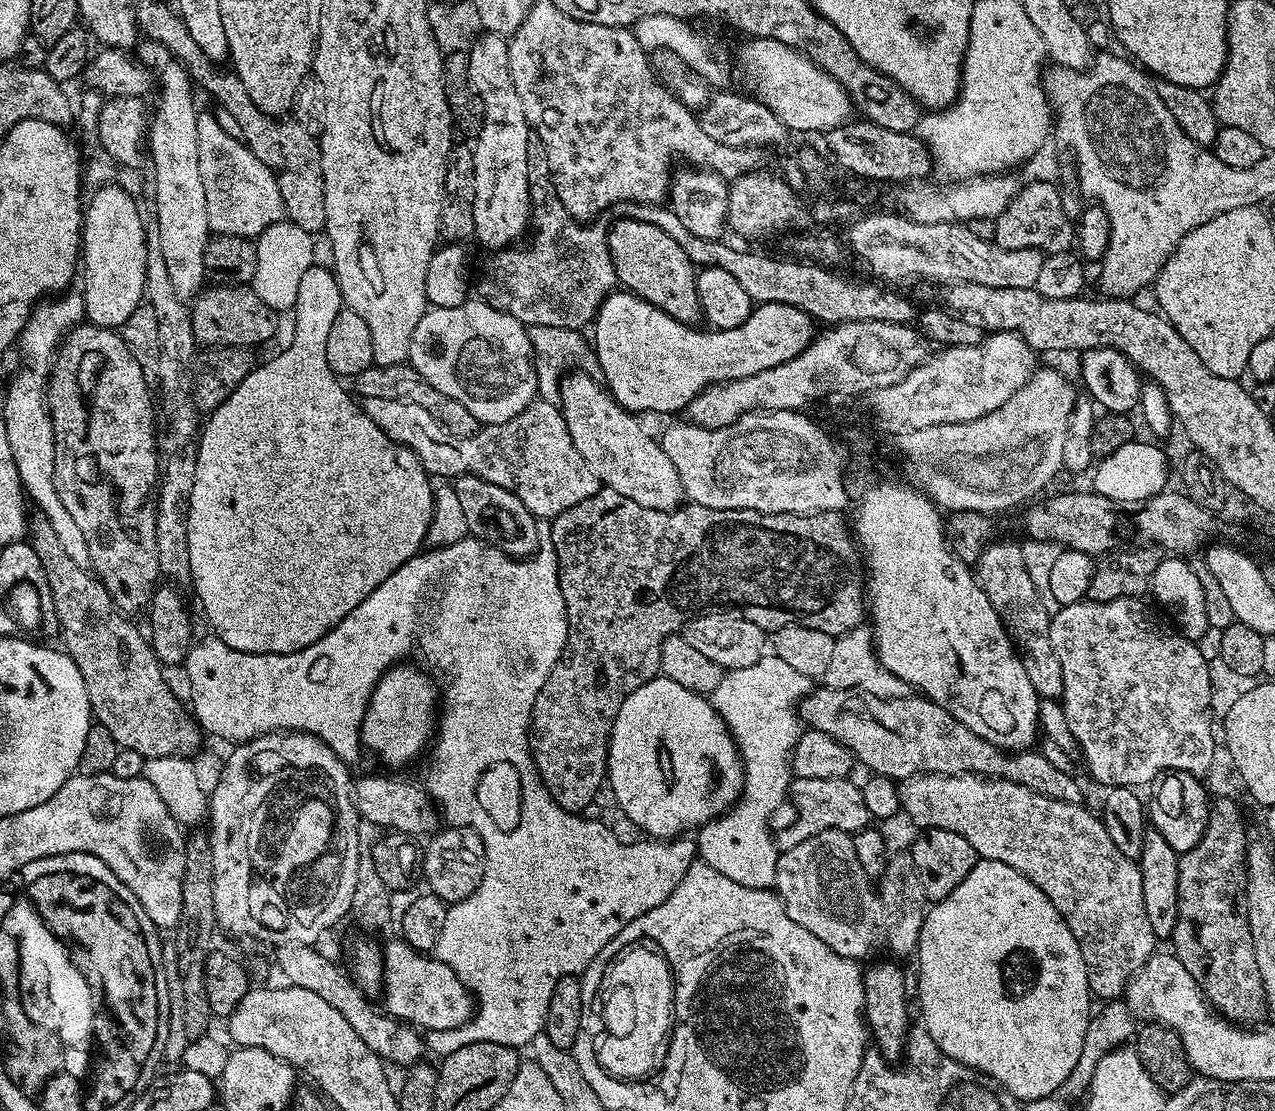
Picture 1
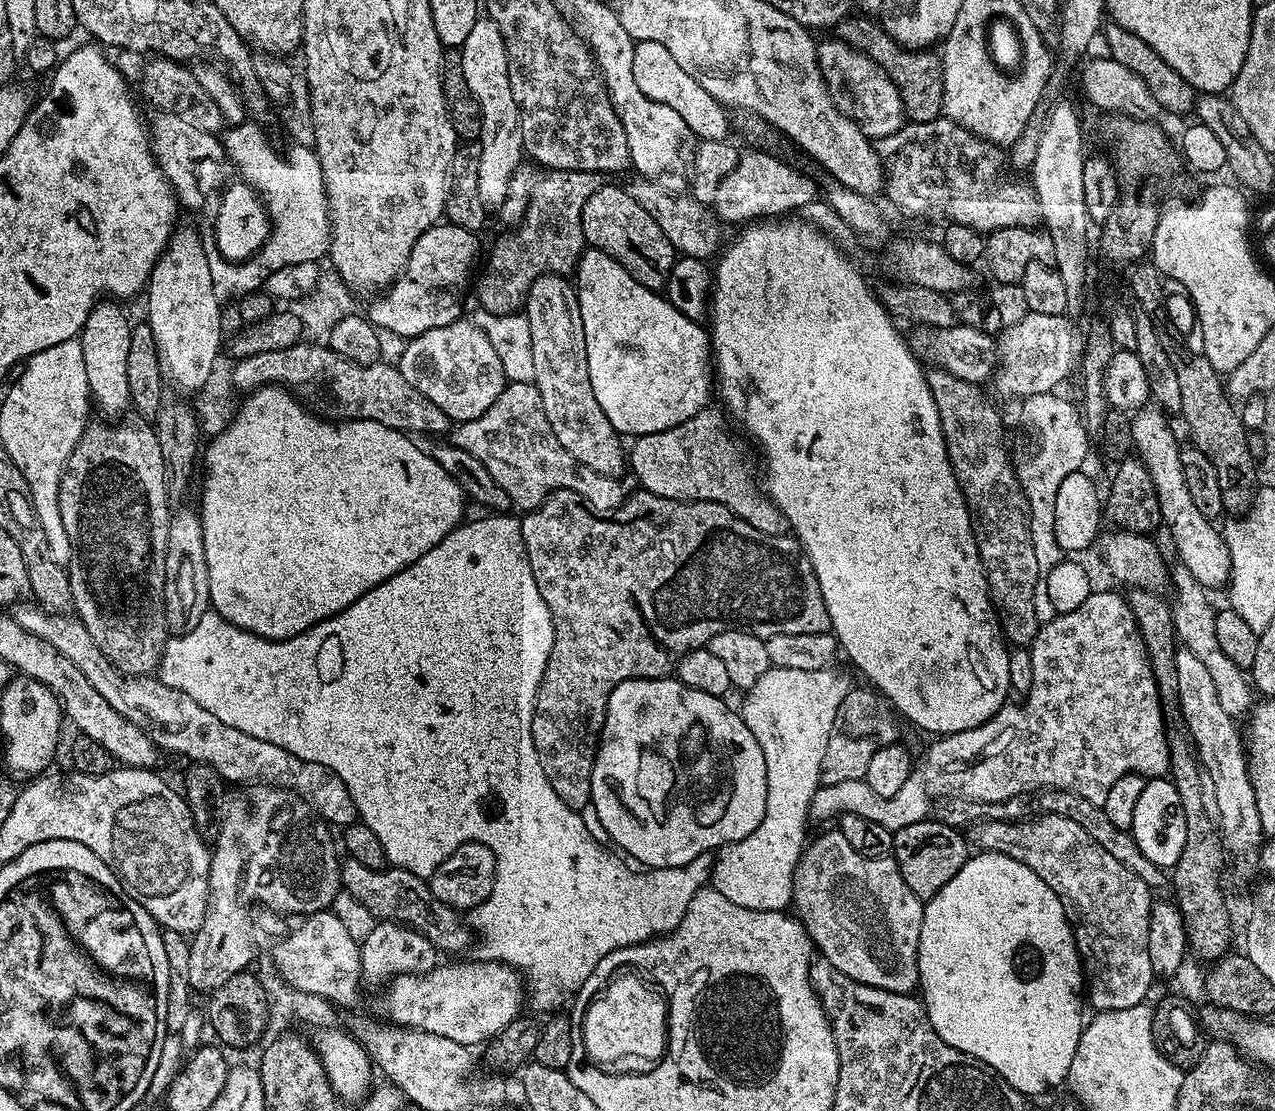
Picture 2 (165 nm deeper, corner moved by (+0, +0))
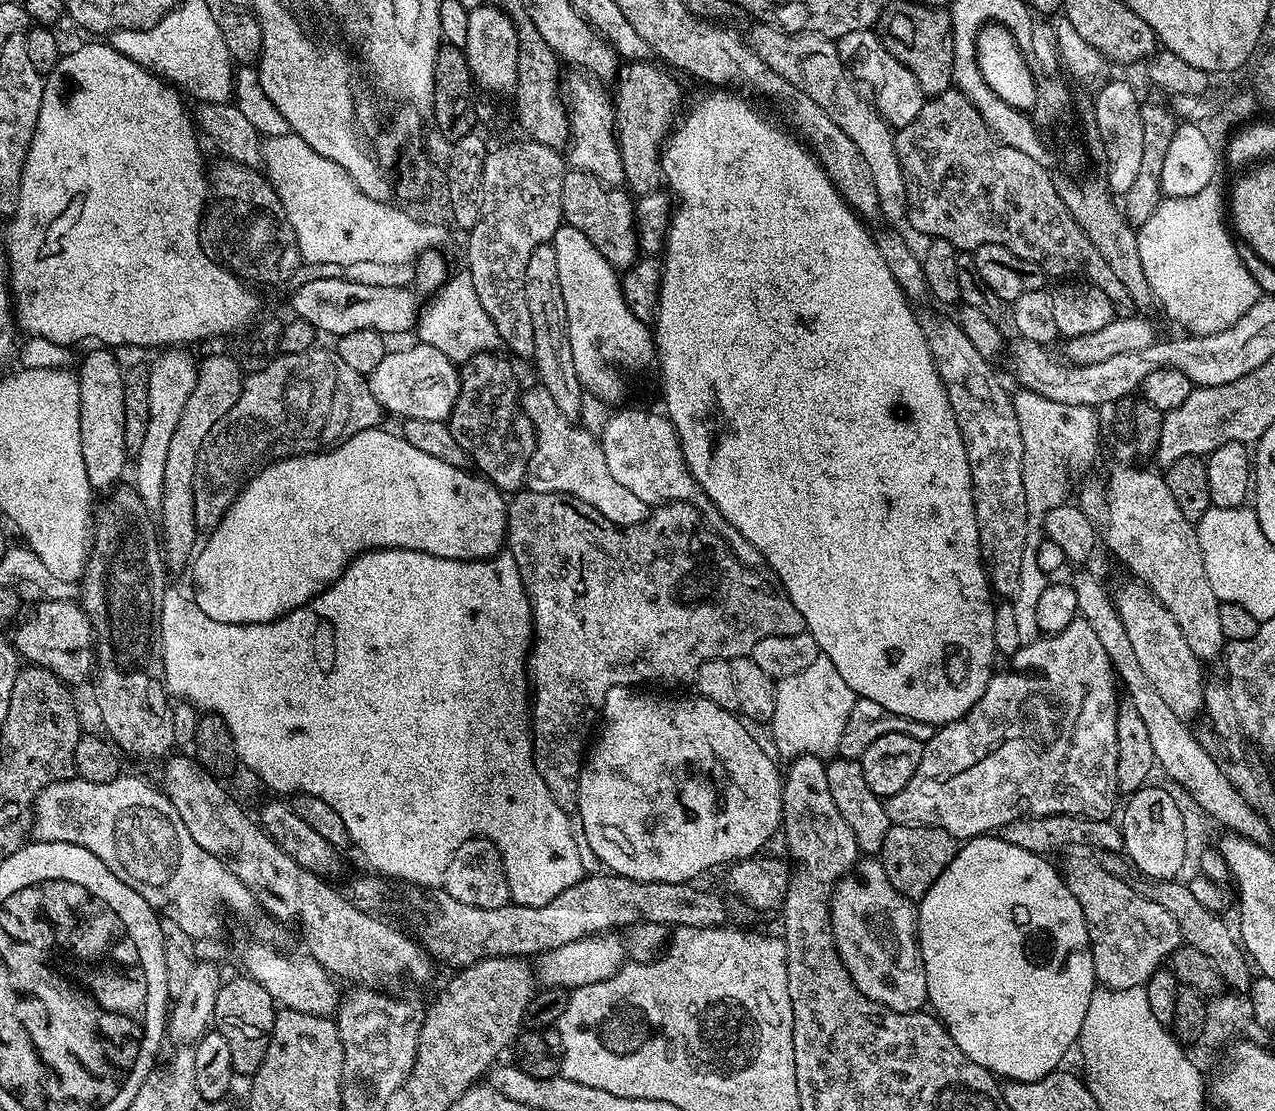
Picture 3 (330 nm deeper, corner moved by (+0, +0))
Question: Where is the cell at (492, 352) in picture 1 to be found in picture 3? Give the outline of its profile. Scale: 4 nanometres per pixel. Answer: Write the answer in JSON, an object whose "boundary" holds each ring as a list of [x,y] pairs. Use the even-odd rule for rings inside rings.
{"boundary":[[[413,342],[409,348],[390,350],[367,377],[368,389],[381,409],[404,420],[430,418],[447,421],[460,389],[460,374],[453,357],[432,344]]]}

